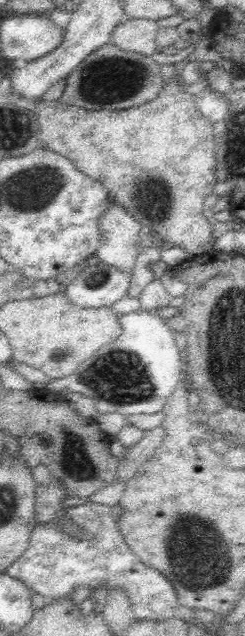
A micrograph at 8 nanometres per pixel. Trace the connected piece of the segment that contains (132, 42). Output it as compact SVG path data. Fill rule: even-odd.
M130 18L112 30L110 43L120 50L137 52L151 57L156 51L156 35L159 23Z

